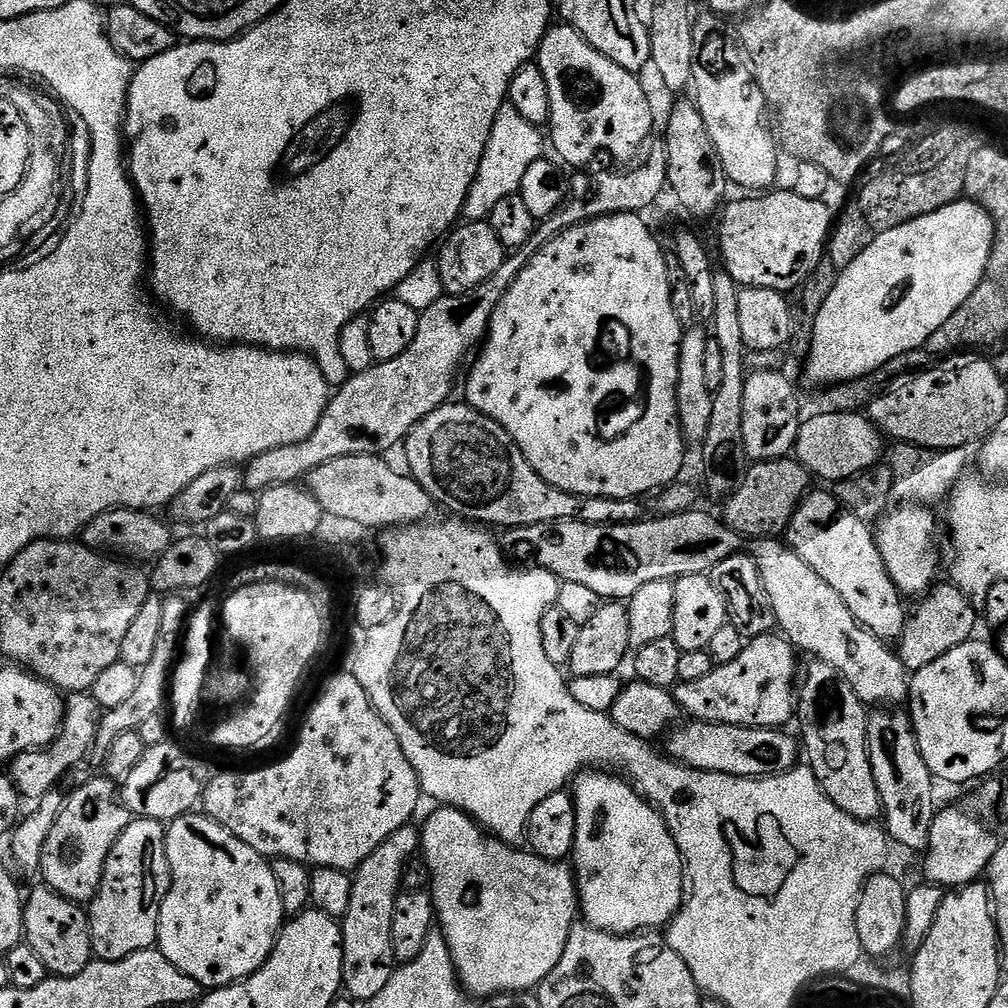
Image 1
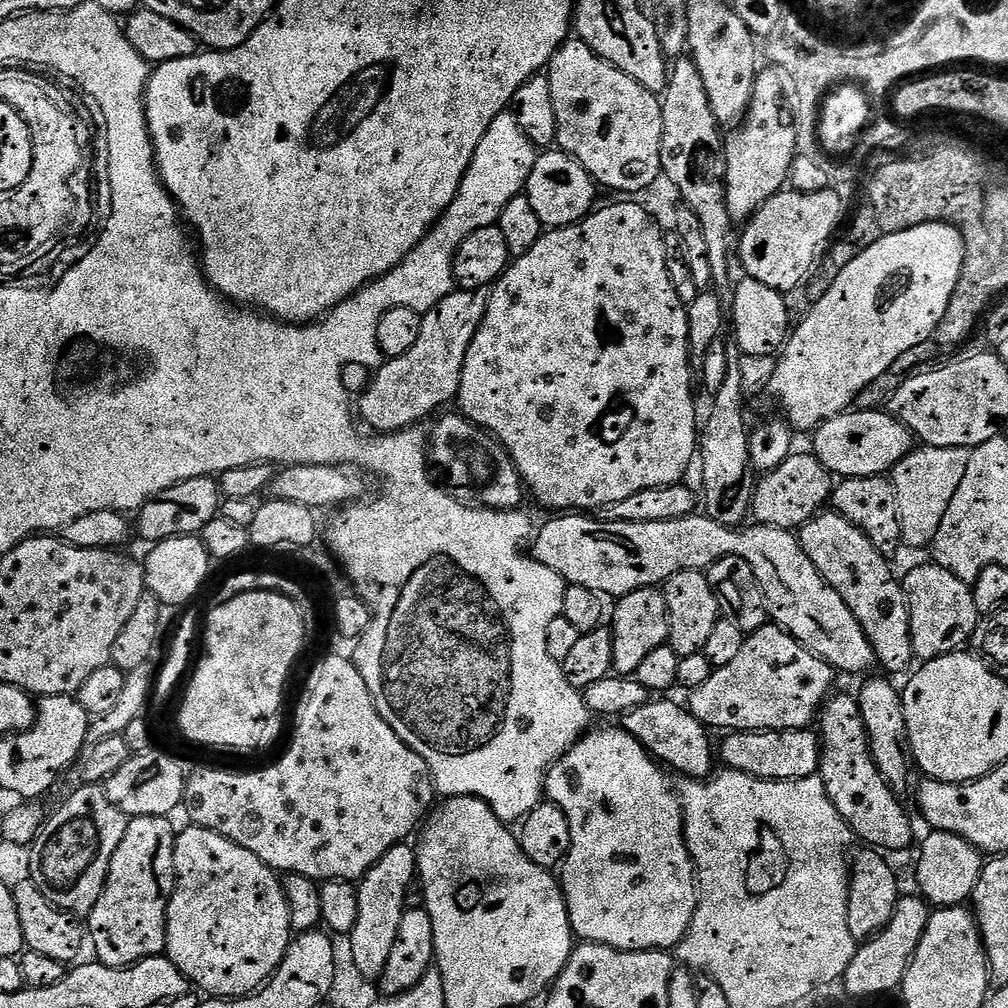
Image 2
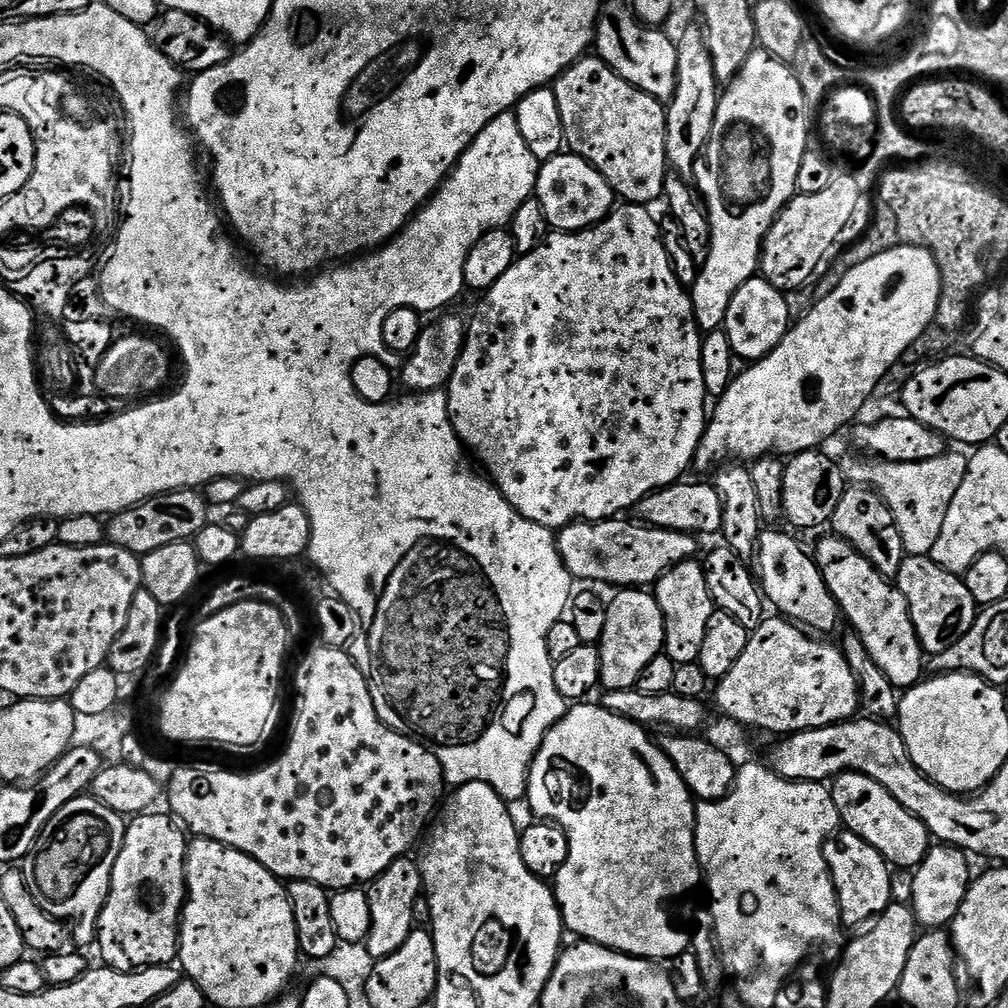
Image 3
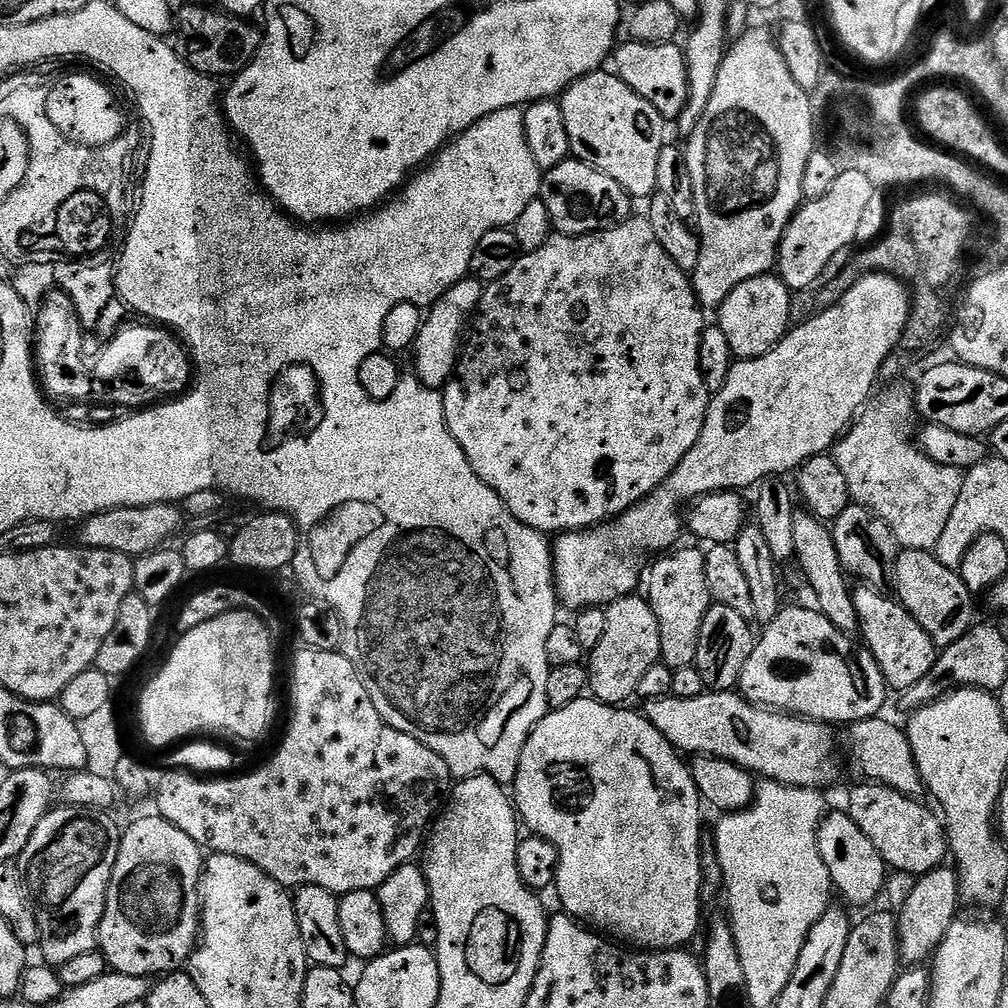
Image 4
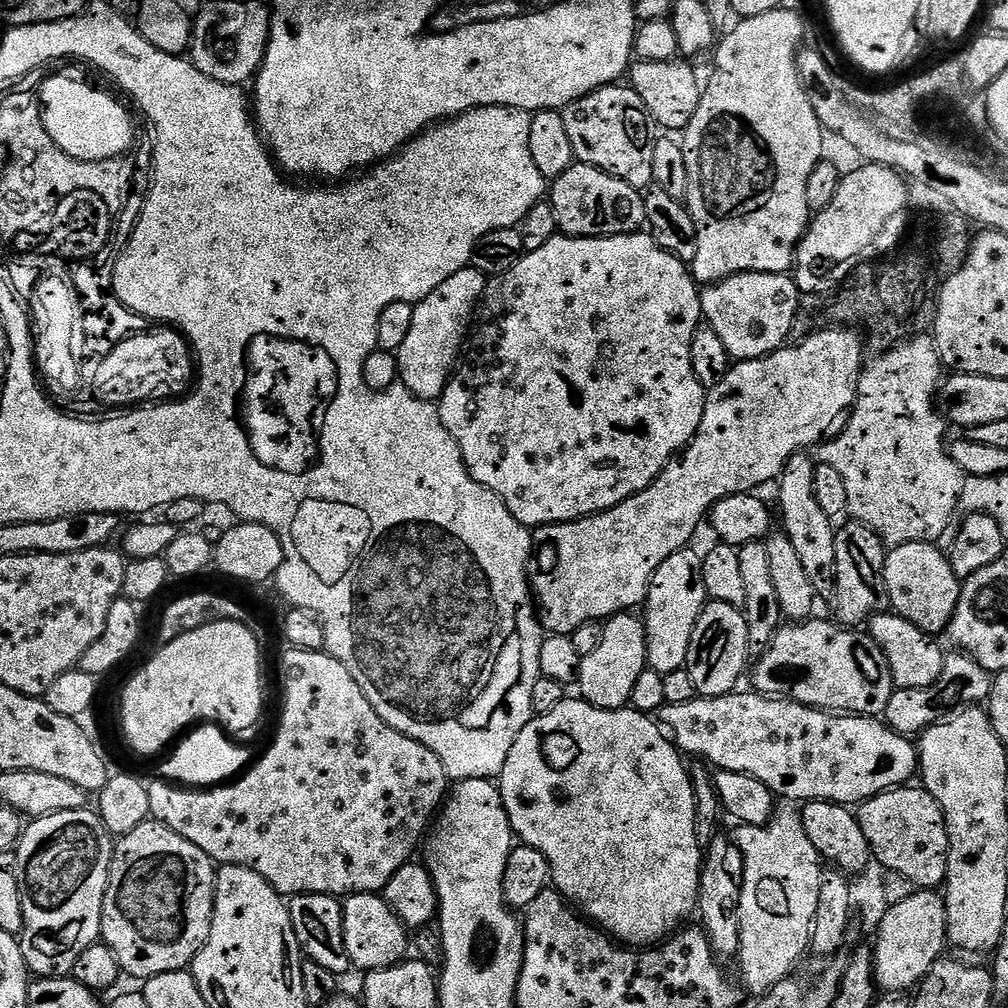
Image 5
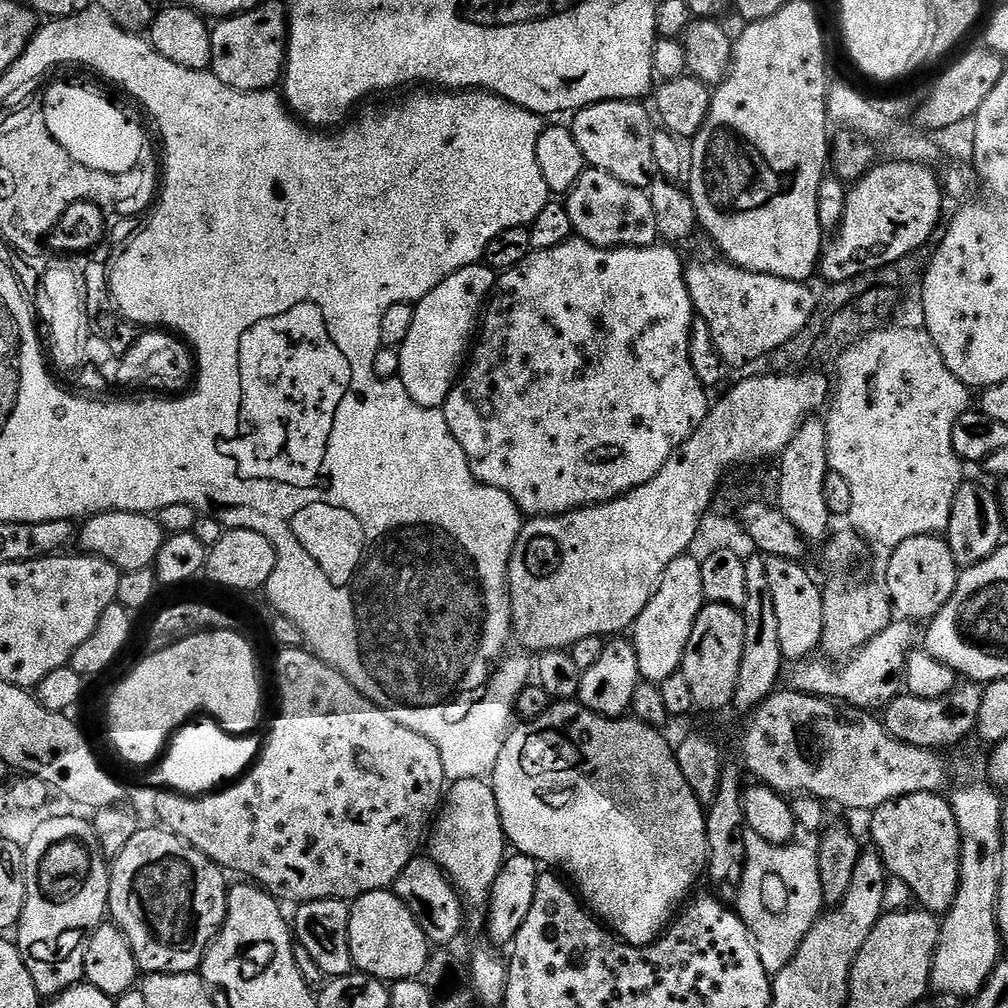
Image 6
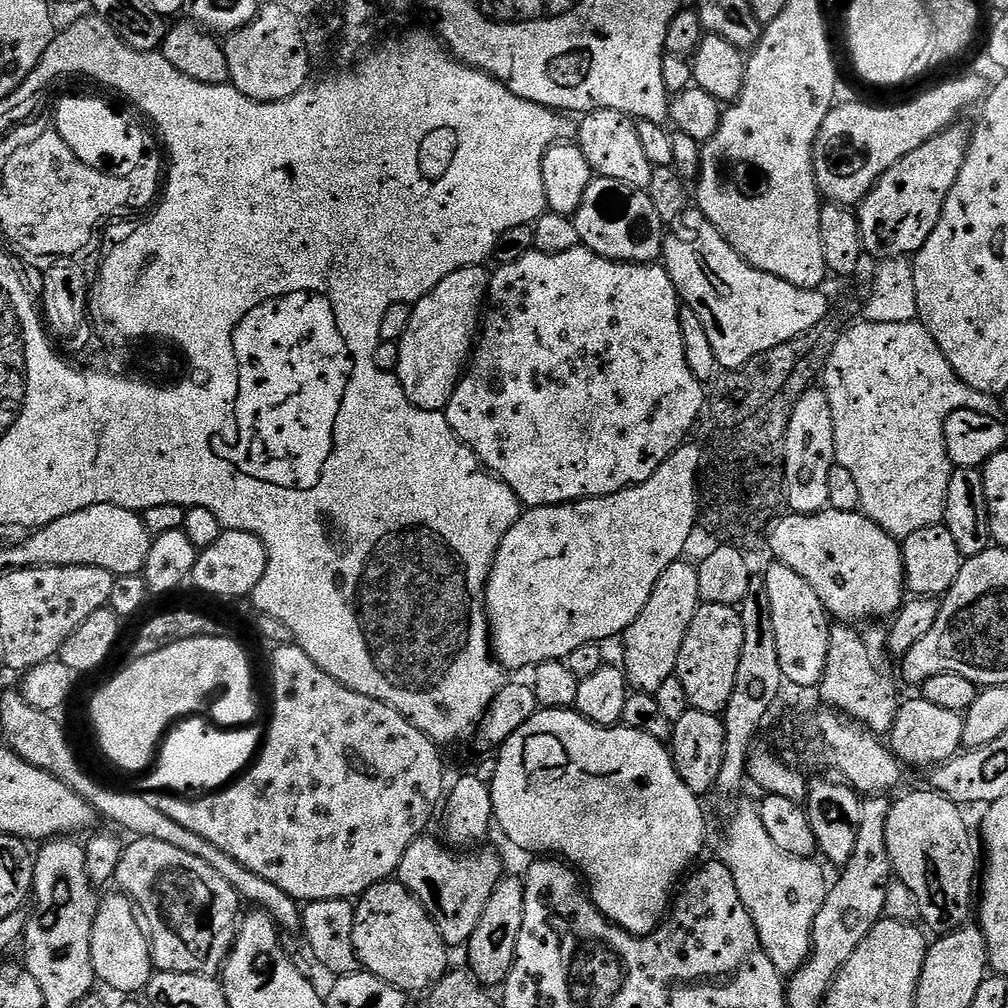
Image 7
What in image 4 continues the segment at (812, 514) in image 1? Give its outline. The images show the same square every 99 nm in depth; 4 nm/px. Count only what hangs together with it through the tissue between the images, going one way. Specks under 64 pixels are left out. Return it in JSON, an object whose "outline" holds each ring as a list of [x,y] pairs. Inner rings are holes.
{"outline":[[[860,586],[860,589],[855,589],[852,592],[852,601],[860,619],[859,635],[864,636],[865,641],[863,640],[863,643],[878,662],[889,689],[903,690],[914,686],[914,682],[922,682],[922,678],[926,678],[926,674],[930,674],[930,670],[936,664],[938,649],[926,634],[926,630],[922,630],[922,626],[918,626],[918,622],[914,622],[912,615],[900,605],[900,601],[891,595],[888,595],[889,597],[883,596],[880,591],[881,589],[876,586]]]}

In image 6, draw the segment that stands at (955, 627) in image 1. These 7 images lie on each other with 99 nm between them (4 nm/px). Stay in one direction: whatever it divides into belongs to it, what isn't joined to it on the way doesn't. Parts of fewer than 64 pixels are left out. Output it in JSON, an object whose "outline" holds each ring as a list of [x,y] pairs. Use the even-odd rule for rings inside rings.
{"outline":[[[940,534],[906,538],[906,542],[902,542],[898,547],[891,549],[889,556],[892,557],[888,560],[888,569],[885,570],[882,580],[886,585],[888,596],[892,599],[895,615],[913,622],[931,621],[933,616],[940,613],[942,606],[946,606],[946,602],[950,602],[956,589],[958,569],[954,562],[954,554],[950,554],[947,539]]]}

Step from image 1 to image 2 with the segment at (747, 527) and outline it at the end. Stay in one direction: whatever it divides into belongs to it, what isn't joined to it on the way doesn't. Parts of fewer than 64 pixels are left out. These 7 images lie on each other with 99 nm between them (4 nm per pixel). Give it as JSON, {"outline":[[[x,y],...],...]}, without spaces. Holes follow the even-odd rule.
{"outline":[[[797,451],[786,458],[782,466],[778,466],[773,472],[765,472],[756,481],[756,493],[752,496],[752,516],[755,523],[769,524],[775,528],[787,528],[789,530],[799,530],[806,522],[810,522],[825,511],[826,505],[832,499],[832,489],[834,487],[834,476],[828,471],[826,466],[819,461],[818,457],[807,452]]]}

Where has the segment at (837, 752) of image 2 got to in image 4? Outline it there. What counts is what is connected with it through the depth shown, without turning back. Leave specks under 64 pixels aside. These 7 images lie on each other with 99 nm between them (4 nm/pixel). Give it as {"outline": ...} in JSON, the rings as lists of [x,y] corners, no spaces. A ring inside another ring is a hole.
{"outline":[[[860,782],[848,796],[846,811],[858,822],[862,834],[874,842],[874,850],[889,869],[909,872],[917,878],[941,867],[949,855],[948,837],[941,817],[919,799],[904,796],[898,790],[875,782]],[[936,815],[936,816],[935,816]],[[945,856],[945,860],[944,860]]]}

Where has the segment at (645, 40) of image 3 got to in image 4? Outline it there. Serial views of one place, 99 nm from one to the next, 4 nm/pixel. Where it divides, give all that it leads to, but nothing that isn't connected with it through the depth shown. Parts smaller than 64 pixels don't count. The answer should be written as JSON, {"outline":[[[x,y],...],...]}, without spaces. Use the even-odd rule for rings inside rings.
{"outline":[[[629,39],[627,43],[621,43],[615,49],[615,75],[619,76],[622,82],[626,82],[626,86],[630,86],[634,94],[646,98],[646,102],[650,102],[650,106],[654,106],[654,110],[658,110],[658,114],[664,117],[665,121],[679,121],[688,101],[688,71],[683,47],[676,42],[640,44]]]}

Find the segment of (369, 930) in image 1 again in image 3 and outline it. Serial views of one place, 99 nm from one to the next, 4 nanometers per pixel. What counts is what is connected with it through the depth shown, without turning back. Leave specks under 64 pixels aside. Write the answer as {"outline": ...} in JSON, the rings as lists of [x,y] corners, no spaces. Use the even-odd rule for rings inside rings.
{"outline":[[[412,858],[395,860],[377,880],[367,885],[370,934],[366,945],[375,961],[394,954],[394,950],[398,950],[398,946],[402,946],[402,942],[406,942],[412,933],[416,924],[416,904],[422,899],[423,887],[424,879],[420,876],[419,863]]]}

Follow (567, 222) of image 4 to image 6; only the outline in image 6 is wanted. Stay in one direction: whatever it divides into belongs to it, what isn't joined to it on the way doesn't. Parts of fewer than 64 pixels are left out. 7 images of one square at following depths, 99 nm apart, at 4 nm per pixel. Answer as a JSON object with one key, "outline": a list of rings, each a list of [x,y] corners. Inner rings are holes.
{"outline":[[[588,168],[580,175],[572,191],[567,193],[566,203],[573,233],[579,239],[588,240],[599,248],[648,248],[657,243],[660,236],[658,218],[654,218],[651,195],[645,189],[635,188],[626,182],[618,182],[618,178],[597,168]]]}

